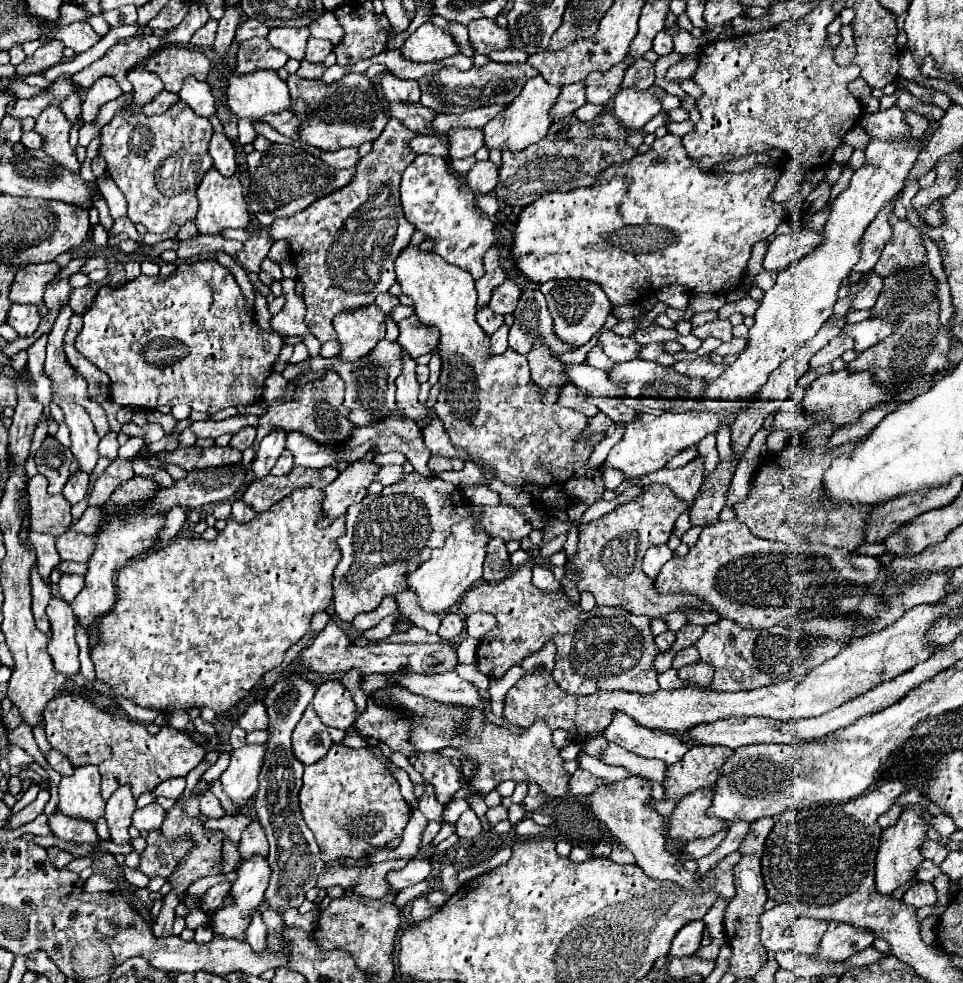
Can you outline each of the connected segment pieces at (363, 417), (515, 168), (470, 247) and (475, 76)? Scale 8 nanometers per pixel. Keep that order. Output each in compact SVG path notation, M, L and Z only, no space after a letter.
M380 340L376 344L376 348L366 354L364 358L356 360L356 362L338 362L338 358L310 358L304 360L302 364L288 364L288 368L282 372L282 376L286 380L294 380L294 376L301 373L312 373L319 370L334 370L344 382L346 382L346 400L344 406L350 408L350 422L354 422L356 426L370 426L378 420L384 420L386 416L394 416L400 414L396 408L396 400L394 400L394 392L396 392L396 378L402 372L402 348L398 342L388 342L388 340Z
M604 112L590 122L580 122L574 114L568 114L554 122L538 144L532 144L520 152L502 150L500 180L492 194L498 202L502 200L508 206L524 208L546 192L570 192L572 188L588 186L596 180L600 170L626 162L638 152L626 144L626 138L628 130L610 112Z
M416 156L414 162L404 170L402 182L400 182L400 202L402 210L408 222L416 226L416 230L422 230L430 240L434 240L434 252L440 254L446 262L460 266L462 270L468 270L474 280L484 276L482 256L494 242L494 224L488 220L488 216L480 214L474 204L474 194L468 190L468 184L464 178L456 178L446 170L446 160L440 156Z
M488 62L480 68L470 68L466 72L444 66L436 72L428 72L422 78L418 78L420 92L422 92L422 106L432 108L436 114L462 114L466 110L474 110L480 106L490 104L510 104L520 90L524 88L528 78L534 78L538 74L536 68L530 64L500 64L500 62Z

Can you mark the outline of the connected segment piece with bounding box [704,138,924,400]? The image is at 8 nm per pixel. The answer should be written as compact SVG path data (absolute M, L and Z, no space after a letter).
M876 138L870 140L870 144L866 146L868 164L854 172L848 190L844 190L834 200L832 212L824 226L822 244L808 256L782 270L776 278L776 284L764 292L762 304L754 316L756 324L750 328L748 334L748 348L736 358L734 364L726 368L726 372L718 380L708 384L708 390L720 390L724 394L704 394L704 398L754 398L766 384L770 372L774 372L782 360L790 358L806 340L810 340L832 316L840 284L850 276L852 266L860 258L858 244L864 236L864 230L876 218L884 202L888 202L896 192L902 190L904 180L910 174L920 152L920 142L924 142L924 138L898 138L896 142L880 142Z

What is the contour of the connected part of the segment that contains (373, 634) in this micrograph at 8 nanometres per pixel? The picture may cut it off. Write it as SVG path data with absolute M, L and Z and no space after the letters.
M390 614L388 618L384 618L378 626L374 626L372 630L368 630L368 632L364 632L362 636L364 638L368 638L368 640L382 640L382 638L388 638L390 634L394 634L396 632L396 622L398 622L398 614Z

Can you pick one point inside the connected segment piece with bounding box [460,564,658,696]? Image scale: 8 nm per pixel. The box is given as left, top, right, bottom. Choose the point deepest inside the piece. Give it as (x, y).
(615, 650)

